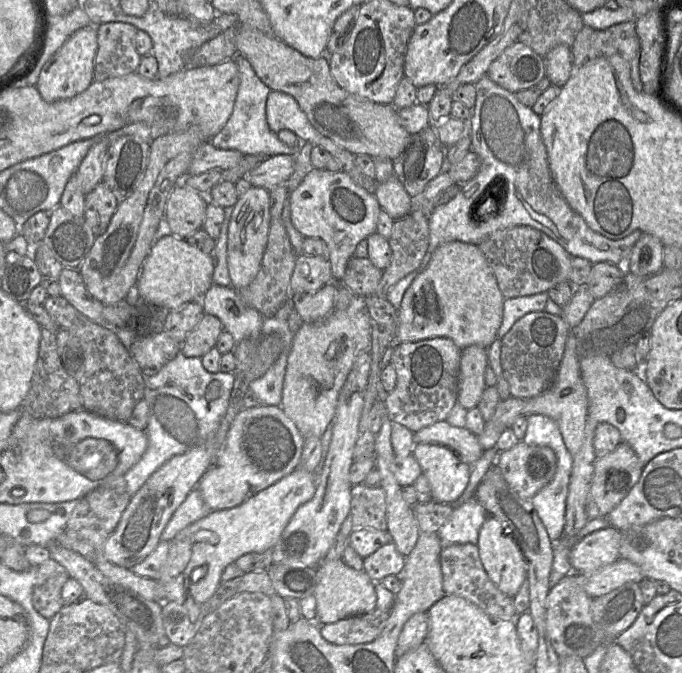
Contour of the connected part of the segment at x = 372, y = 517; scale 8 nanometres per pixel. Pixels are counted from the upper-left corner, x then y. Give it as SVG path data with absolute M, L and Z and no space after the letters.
M364 484L352 485L350 489L350 515L353 528L387 530L385 492Z

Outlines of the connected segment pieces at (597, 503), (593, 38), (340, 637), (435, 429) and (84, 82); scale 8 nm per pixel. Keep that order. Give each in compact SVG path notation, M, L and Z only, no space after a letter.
M621 443L613 452L595 460L594 475L587 499L586 513L589 519L606 517L631 491L638 482L644 465L634 450Z
M634 21L616 24L605 30L584 25L571 46L574 68L581 68L590 60L613 55L621 56L631 66L637 52L640 57L640 42Z
M375 608L372 612L320 625L322 637L335 645L357 645L374 641L383 631L389 612Z
M439 421L413 433L415 444L438 444L453 450L462 461L474 465L485 453L478 437L465 428Z
M90 24L74 32L42 67L36 84L42 99L54 102L72 98L85 91L94 81L94 59L97 48L96 26Z

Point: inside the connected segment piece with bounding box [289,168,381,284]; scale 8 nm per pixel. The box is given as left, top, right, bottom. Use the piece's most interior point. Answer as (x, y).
(328, 205)

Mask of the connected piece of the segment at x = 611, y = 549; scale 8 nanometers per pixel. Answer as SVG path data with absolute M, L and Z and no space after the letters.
M612 526L585 536L570 549L569 561L573 571L592 574L616 562L620 558L622 536L623 533Z

